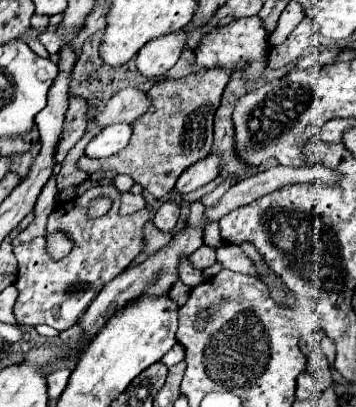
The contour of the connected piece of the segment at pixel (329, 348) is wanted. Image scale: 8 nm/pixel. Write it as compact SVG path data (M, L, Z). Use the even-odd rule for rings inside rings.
M325 337L320 342L319 346L327 358L329 365L333 366L336 358L336 346L334 342L330 338Z

